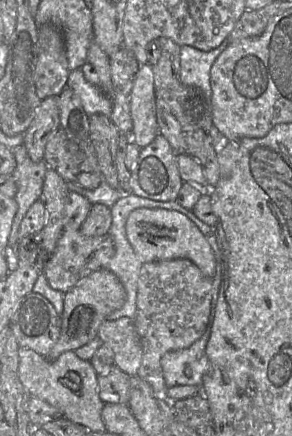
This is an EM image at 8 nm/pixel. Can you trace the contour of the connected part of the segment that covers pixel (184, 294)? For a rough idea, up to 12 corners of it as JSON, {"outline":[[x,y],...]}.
{"outline":[[189,259],[142,264],[137,376],[166,395],[160,363],[210,329],[221,274]]}

